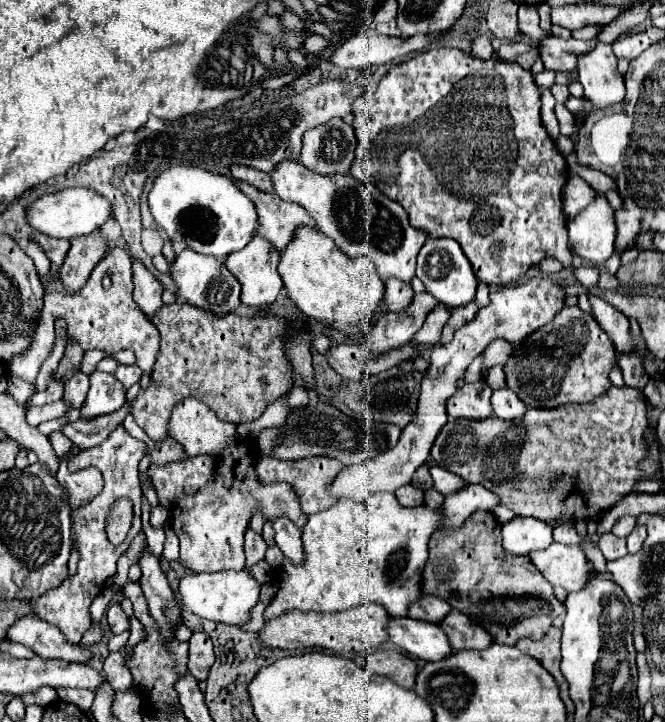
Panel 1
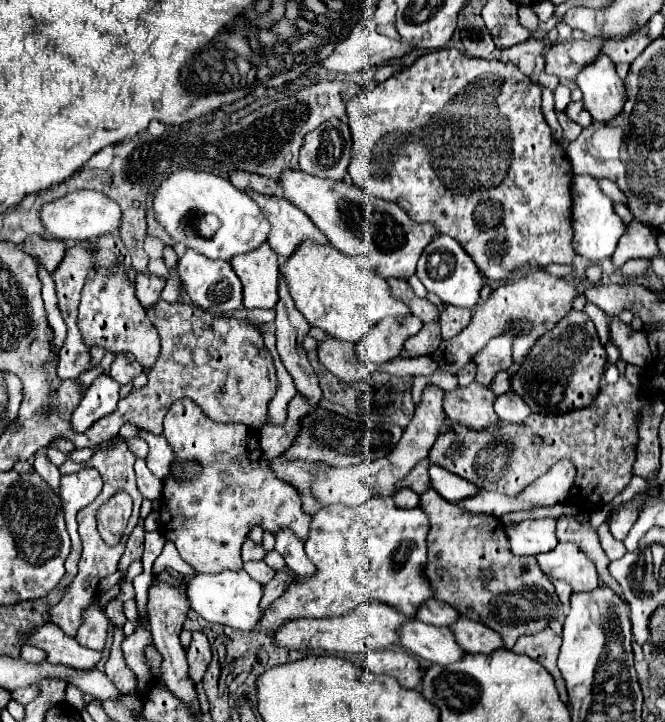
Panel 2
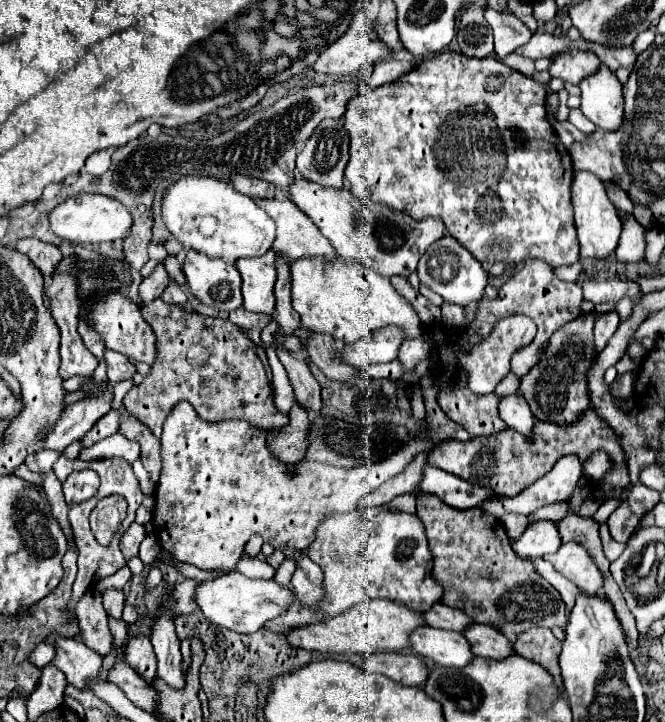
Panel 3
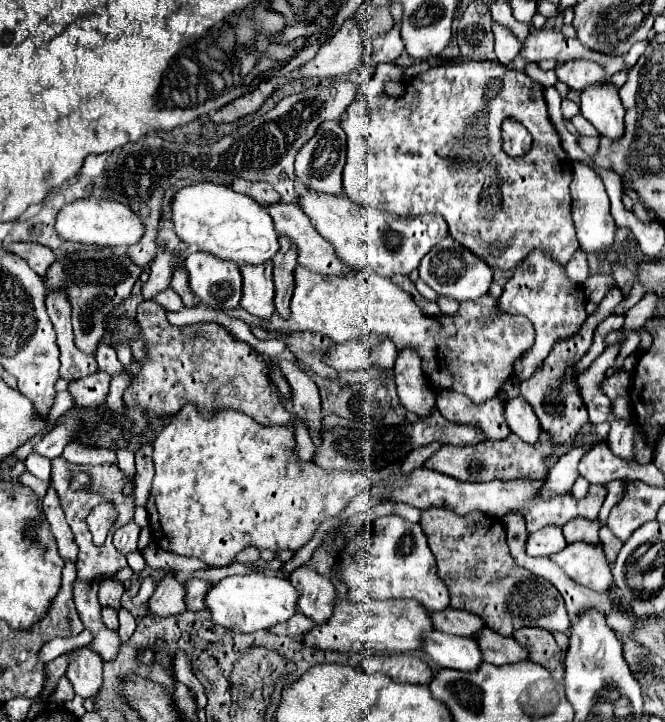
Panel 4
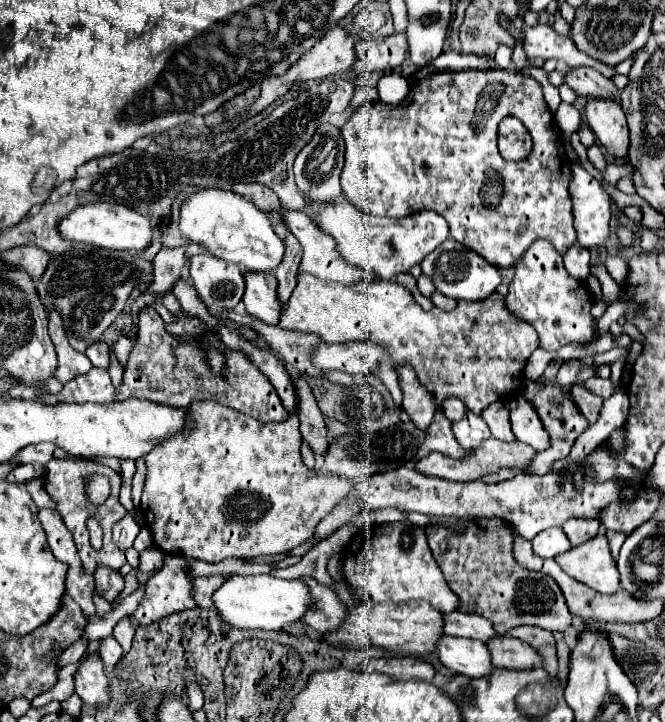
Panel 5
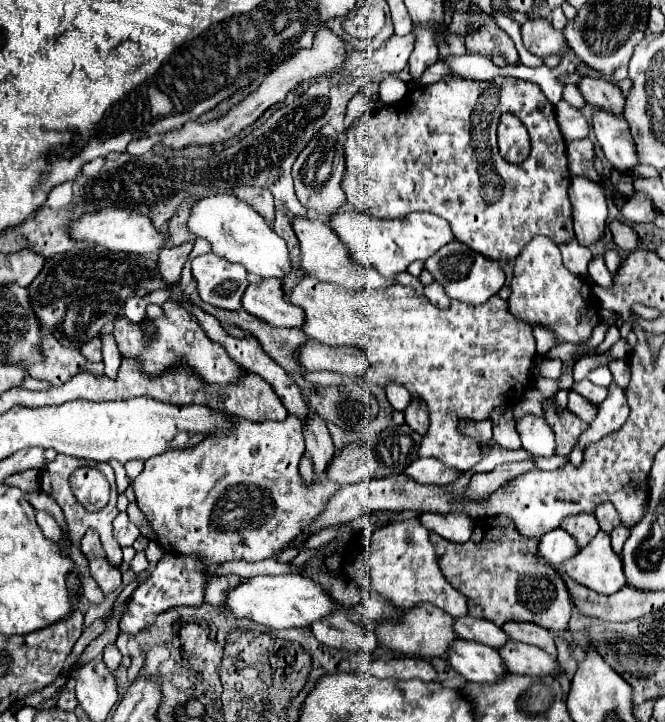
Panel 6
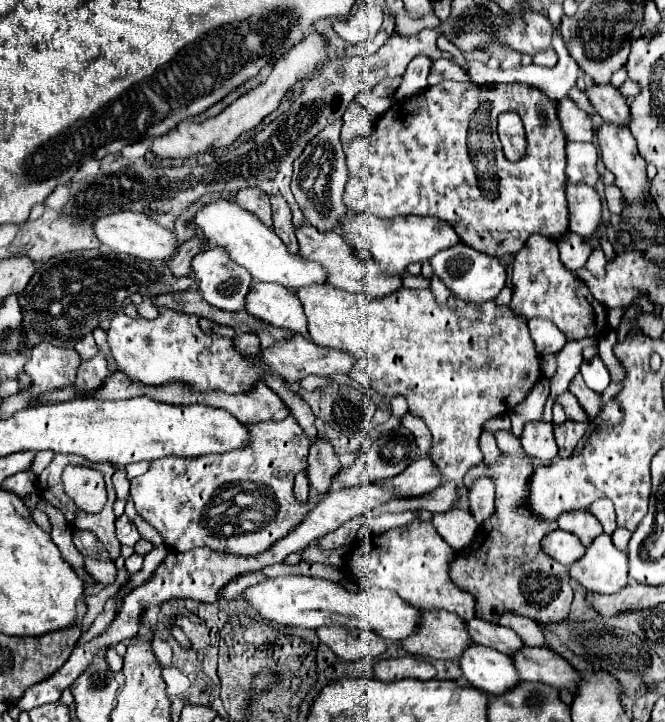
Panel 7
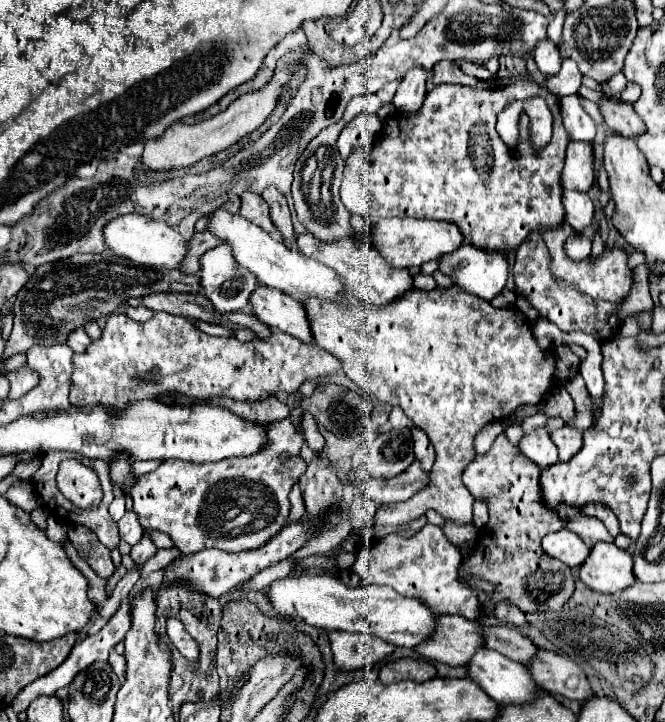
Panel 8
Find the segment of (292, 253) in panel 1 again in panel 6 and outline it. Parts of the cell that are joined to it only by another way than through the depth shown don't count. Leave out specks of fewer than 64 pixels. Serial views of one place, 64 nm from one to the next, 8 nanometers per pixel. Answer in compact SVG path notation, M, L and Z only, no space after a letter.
M304 276L288 300L290 304L304 310L304 322L300 330L304 330L308 338L328 346L360 346L368 352L370 364L368 374L364 374L368 384L384 388L388 380L394 380L408 388L412 396L420 396L430 410L430 424L428 433L420 444L420 456L434 456L446 466L458 470L470 470L476 462L482 460L480 444L470 438L462 438L458 434L458 422L462 418L486 420L492 408L520 398L530 382L528 370L536 354L536 346L540 354L556 346L552 332L542 326L534 326L532 334L532 326L524 320L514 318L508 312L506 300L502 300L498 294L480 306L452 300L448 310L440 310L426 298L420 298L412 288L400 284L392 284L380 290L344 290L342 286Z

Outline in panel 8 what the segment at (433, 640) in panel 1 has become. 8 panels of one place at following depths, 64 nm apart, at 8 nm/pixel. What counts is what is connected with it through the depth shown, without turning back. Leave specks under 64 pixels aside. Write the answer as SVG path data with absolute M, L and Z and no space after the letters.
M478 648L476 654L472 656L470 664L468 664L468 676L480 684L480 688L498 704L524 704L528 700L534 700L534 692L536 692L536 684L532 682L528 670L524 664L520 662L512 662L506 656L502 656L496 650L488 650L488 648Z

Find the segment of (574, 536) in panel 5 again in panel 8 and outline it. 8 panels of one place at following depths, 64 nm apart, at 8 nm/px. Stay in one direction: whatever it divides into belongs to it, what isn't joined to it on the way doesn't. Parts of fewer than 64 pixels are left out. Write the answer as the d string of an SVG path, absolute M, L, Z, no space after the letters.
M565 504L560 505L558 508L558 516L564 521L564 526L566 526L568 530L576 532L576 534L584 540L584 544L586 544L588 548L592 548L598 540L608 540L608 542L614 540L614 538L608 534L608 530L604 528L604 524L602 524L598 518L583 516L579 512L579 508Z

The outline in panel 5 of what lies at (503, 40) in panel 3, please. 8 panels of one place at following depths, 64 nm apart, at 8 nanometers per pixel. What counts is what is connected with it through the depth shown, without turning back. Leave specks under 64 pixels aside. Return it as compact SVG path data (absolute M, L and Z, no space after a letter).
M498 46L498 50L496 50L496 56L494 56L494 60L496 60L496 66L498 68L508 68L510 66L510 58L512 58L512 48L508 46Z

